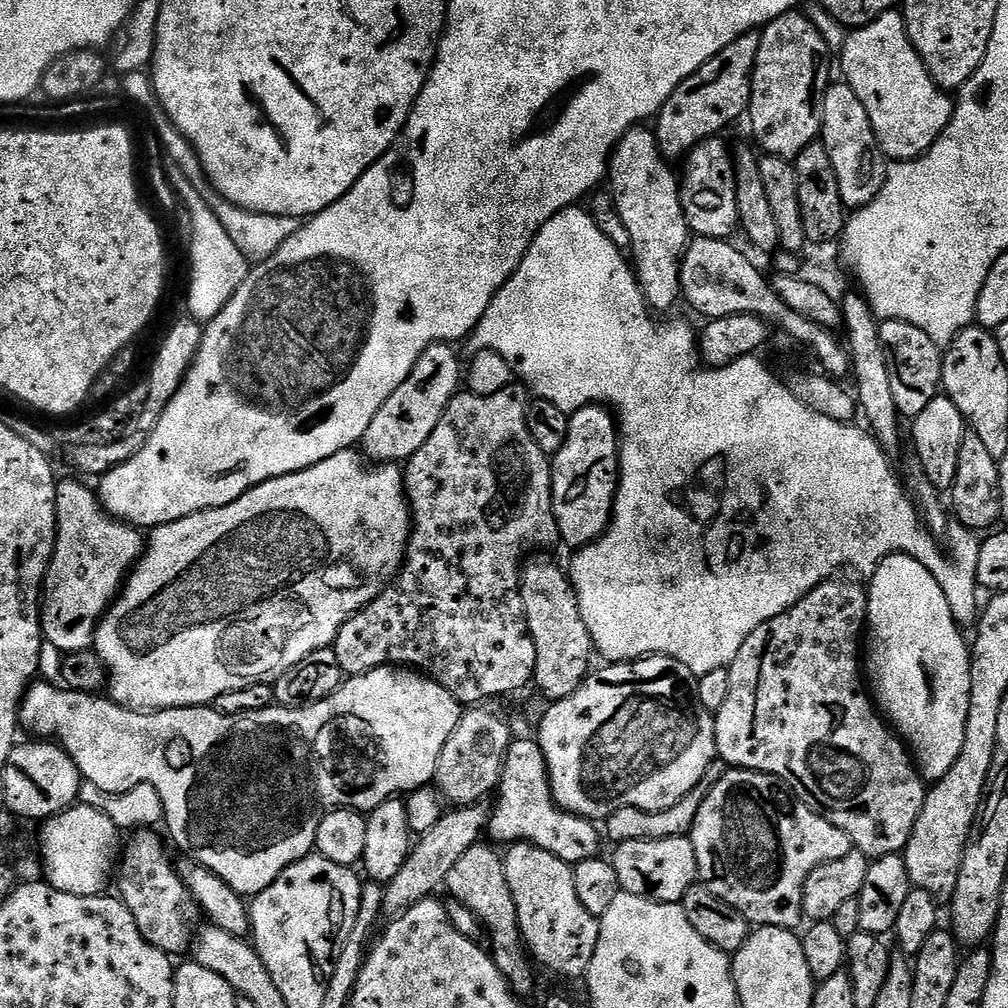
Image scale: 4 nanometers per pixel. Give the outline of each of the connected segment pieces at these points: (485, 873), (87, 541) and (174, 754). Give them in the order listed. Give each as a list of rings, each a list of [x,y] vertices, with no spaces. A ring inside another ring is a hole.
[[[484,842],[475,843],[455,862],[450,877],[451,884],[457,902],[465,904],[484,923],[484,928],[492,939],[490,955],[498,970],[508,980],[509,987],[517,996],[527,998],[532,992],[532,972],[528,966],[525,947],[522,945],[518,914],[514,898],[510,894],[510,886],[506,882],[501,853],[487,848]]]
[[[61,479],[56,486],[56,549],[45,574],[42,591],[40,622],[43,637],[60,654],[86,652],[93,647],[96,628],[105,612],[120,595],[131,571],[146,551],[146,540],[141,529],[111,516],[100,503],[99,495],[76,480]]]
[[[385,666],[363,672],[361,676],[348,676],[340,689],[330,694],[327,700],[303,706],[284,706],[288,708],[255,708],[252,712],[222,712],[216,706],[198,708],[162,708],[159,710],[137,710],[123,708],[110,698],[99,700],[100,696],[91,692],[73,692],[52,684],[36,682],[24,693],[20,704],[20,726],[26,733],[33,732],[36,738],[55,738],[61,748],[65,748],[78,766],[81,777],[88,780],[100,792],[108,792],[109,797],[119,798],[125,792],[134,790],[138,784],[149,784],[158,790],[164,803],[163,823],[168,824],[172,840],[191,859],[206,866],[218,878],[225,880],[233,890],[245,898],[254,898],[266,891],[288,867],[303,856],[309,855],[316,847],[316,835],[320,818],[325,812],[337,808],[350,808],[361,814],[373,812],[378,806],[393,798],[403,797],[409,792],[431,785],[436,779],[436,763],[442,754],[442,746],[454,734],[462,715],[462,705],[434,679],[425,678],[404,666]]]

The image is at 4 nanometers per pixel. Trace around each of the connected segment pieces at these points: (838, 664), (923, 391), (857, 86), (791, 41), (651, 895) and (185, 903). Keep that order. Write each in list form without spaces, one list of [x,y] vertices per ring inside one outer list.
[[[841,578],[824,581],[806,598],[802,598],[790,610],[778,614],[778,618],[770,618],[762,626],[755,628],[744,640],[740,653],[732,659],[728,674],[728,693],[726,702],[714,713],[716,730],[716,754],[728,766],[745,772],[763,772],[764,775],[775,778],[781,785],[790,789],[791,795],[801,804],[805,804],[811,812],[817,812],[826,822],[838,826],[849,838],[855,851],[869,858],[877,856],[895,856],[903,853],[908,845],[910,834],[914,830],[914,822],[924,805],[926,784],[922,779],[911,755],[905,745],[890,731],[889,725],[878,715],[873,701],[867,695],[860,693],[862,688],[862,629],[866,624],[868,613],[868,593],[856,584],[847,584]]]
[[[885,320],[880,324],[880,345],[886,358],[890,374],[890,391],[894,394],[896,410],[901,417],[914,418],[930,406],[930,402],[941,391],[942,355],[941,345],[930,342],[930,334],[910,326],[910,322]]]
[[[899,11],[887,12],[866,26],[851,29],[838,59],[844,71],[843,83],[858,94],[880,151],[889,161],[917,160],[934,146],[950,122],[954,100],[932,81],[923,58],[910,42]]]
[[[803,11],[787,12],[764,25],[746,113],[746,120],[752,123],[752,136],[760,143],[761,153],[794,161],[808,146],[817,143],[820,102],[830,83],[828,59],[830,53],[822,34]]]
[[[687,835],[671,836],[661,840],[631,840],[615,845],[613,856],[610,856],[610,863],[616,883],[621,889],[635,896],[641,896],[647,900],[655,900],[657,904],[675,904],[683,901],[689,888],[697,883],[696,855],[691,839]]]
[[[140,830],[132,841],[125,843],[122,848],[122,855],[118,860],[118,878],[120,874],[120,892],[119,899],[123,900],[124,905],[130,910],[130,914],[134,914],[134,922],[138,922],[138,930],[142,934],[142,938],[146,938],[146,942],[150,942],[156,948],[169,954],[177,954],[184,947],[193,943],[194,937],[197,935],[198,927],[196,923],[202,920],[202,913],[196,899],[186,890],[186,886],[182,882],[177,865],[172,864],[172,860],[168,857],[168,852],[164,849],[164,844],[155,836],[155,831]]]

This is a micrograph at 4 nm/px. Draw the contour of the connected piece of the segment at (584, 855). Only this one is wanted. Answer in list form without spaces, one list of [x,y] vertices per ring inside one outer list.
[[[516,738],[508,745],[495,796],[496,805],[491,805],[486,832],[494,839],[501,840],[504,846],[517,842],[532,844],[535,848],[541,848],[558,859],[565,860],[570,866],[583,860],[597,859],[599,852],[596,851],[602,845],[597,825],[595,828],[591,819],[575,816],[572,812],[562,812],[556,807],[548,783],[548,767],[535,739]]]

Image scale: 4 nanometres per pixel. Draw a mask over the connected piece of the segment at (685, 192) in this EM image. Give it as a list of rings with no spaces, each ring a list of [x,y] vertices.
[[[711,136],[694,146],[683,161],[684,176],[679,177],[680,201],[686,214],[689,229],[696,236],[705,236],[714,240],[728,240],[731,232],[737,231],[738,194],[736,193],[736,168],[734,152],[724,138]]]

